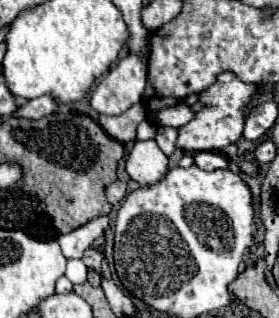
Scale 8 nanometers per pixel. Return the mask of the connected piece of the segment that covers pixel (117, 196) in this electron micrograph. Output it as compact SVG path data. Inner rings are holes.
M116 181L116 183L112 183L112 185L108 185L106 187L106 199L108 199L108 203L120 203L124 197L126 197L126 185L124 183L120 183L120 181Z

